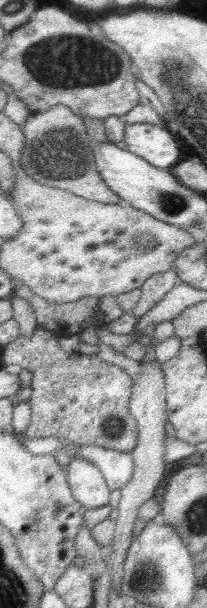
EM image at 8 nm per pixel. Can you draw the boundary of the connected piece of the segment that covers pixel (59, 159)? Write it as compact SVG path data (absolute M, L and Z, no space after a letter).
M55 105L45 113L31 113L31 117L21 127L21 133L25 137L25 145L21 149L21 169L35 183L55 189L65 189L89 201L117 205L121 203L121 197L113 195L113 191L103 183L95 167L93 151L89 145L91 139L83 127L85 127L83 121L61 105Z

